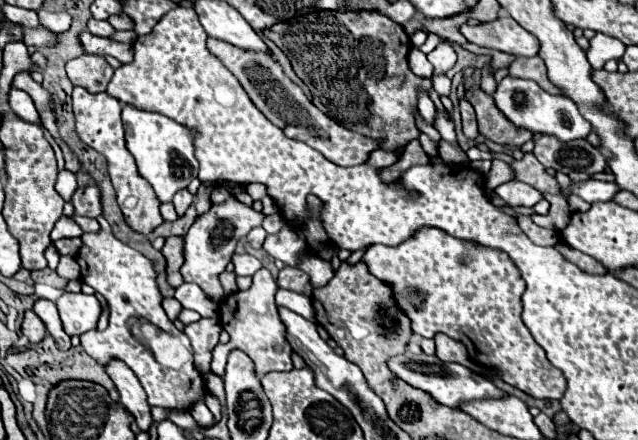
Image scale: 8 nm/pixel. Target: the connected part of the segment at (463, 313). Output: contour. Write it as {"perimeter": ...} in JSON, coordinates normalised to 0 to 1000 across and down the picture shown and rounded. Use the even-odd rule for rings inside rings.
{"perimeter":[[[666,516],[654,520],[654,530],[629,557],[582,557],[569,580],[569,593],[588,630],[616,652],[625,698],[644,725],[647,757],[672,770],[682,757],[697,757],[723,775],[741,820],[785,839],[785,861],[792,870],[829,893],[832,902],[876,907],[886,893],[889,875],[882,848],[861,825],[854,798],[817,730],[817,666],[823,661],[823,639],[817,639],[817,616],[804,593],[798,593],[795,575],[785,575],[785,566],[741,557],[741,548],[716,548],[716,539],[704,539],[694,520]]]}

